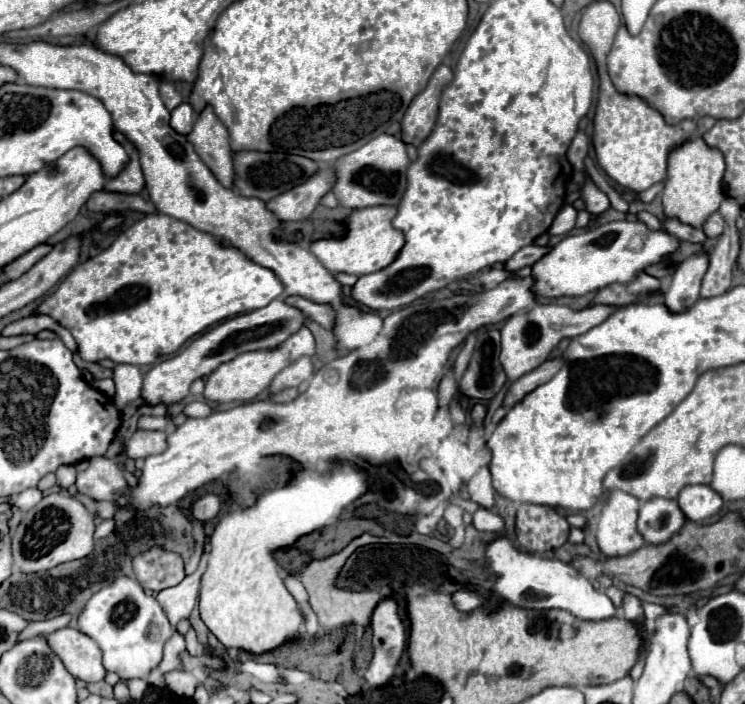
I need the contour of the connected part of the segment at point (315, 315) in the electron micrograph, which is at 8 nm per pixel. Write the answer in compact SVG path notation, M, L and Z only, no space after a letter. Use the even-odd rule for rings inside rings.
M287 296L285 302L303 310L311 320L315 320L323 328L333 330L333 322L337 320L337 310L333 310L333 306L321 306L317 302L309 302L307 298L301 298L301 296Z

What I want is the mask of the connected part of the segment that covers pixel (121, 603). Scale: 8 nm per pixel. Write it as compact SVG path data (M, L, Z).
M127 576L117 578L111 586L91 596L85 610L79 614L79 630L99 644L107 672L141 680L161 662L163 646L173 636L173 626L161 604L153 596L147 596L137 580Z

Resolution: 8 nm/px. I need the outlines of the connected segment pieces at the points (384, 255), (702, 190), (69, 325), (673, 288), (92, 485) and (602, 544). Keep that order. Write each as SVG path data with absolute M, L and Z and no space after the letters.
M373 206L373 208L361 208L353 210L345 218L345 234L341 238L321 238L311 242L309 250L321 260L321 264L337 274L337 272L347 272L347 274L369 274L385 268L391 264L397 256L397 252L403 246L403 234L391 226L393 218L397 214L395 206Z
M701 138L689 140L669 154L667 182L663 188L663 210L667 218L677 218L683 224L701 228L709 214L717 212L725 194L721 190L721 178L725 172L723 154L709 148Z
M149 214L123 230L115 242L101 254L77 264L57 286L57 290L43 300L37 312L49 314L65 326L75 342L77 352L87 362L113 360L115 364L153 364L159 356L177 352L185 340L207 330L209 326L267 306L283 294L279 278L251 262L233 246L221 246L219 240L207 232L195 230L187 222L169 218L167 214Z
M699 252L689 256L675 270L671 286L665 292L665 306L669 306L669 310L679 314L681 310L689 310L689 306L693 306L693 302L699 300L699 288L707 272L707 266L707 254Z
M103 456L91 458L89 468L79 472L77 478L77 488L81 494L91 496L95 500L109 500L117 498L117 490L125 490L127 480L121 468Z
M615 490L603 504L597 526L597 544L605 558L633 554L633 550L639 550L645 544L637 532L637 512L639 500L621 490Z

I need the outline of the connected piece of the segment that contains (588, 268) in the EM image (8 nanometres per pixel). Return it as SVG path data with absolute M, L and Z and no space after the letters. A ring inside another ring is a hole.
M609 222L593 230L565 236L557 246L531 266L533 292L537 296L583 296L593 290L601 290L613 282L629 282L645 266L659 262L665 254L673 252L679 240L669 232L649 232L643 222Z

